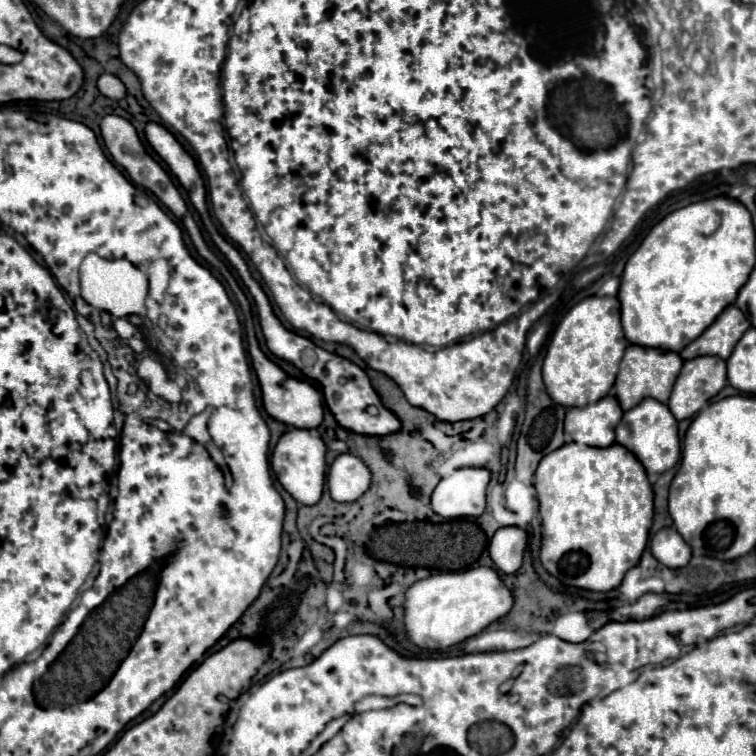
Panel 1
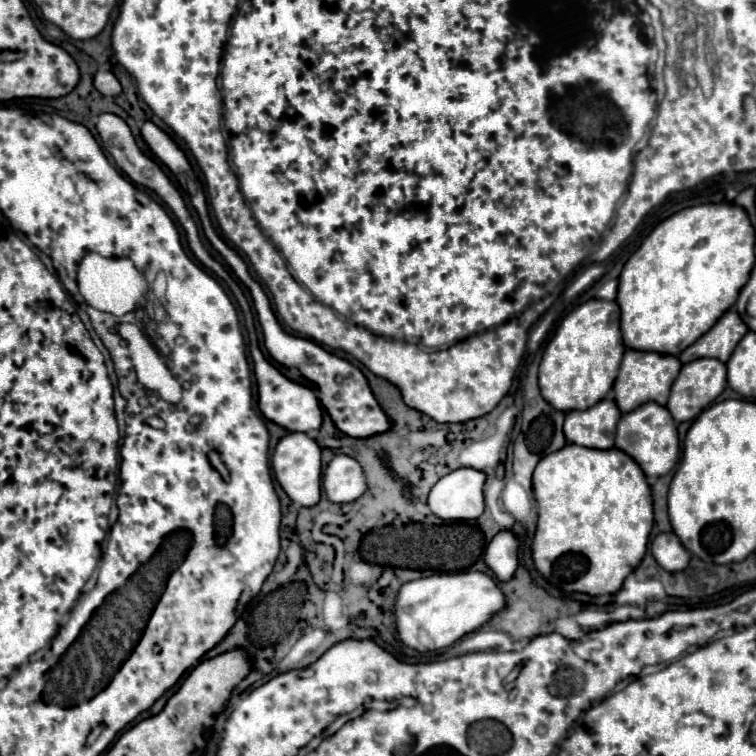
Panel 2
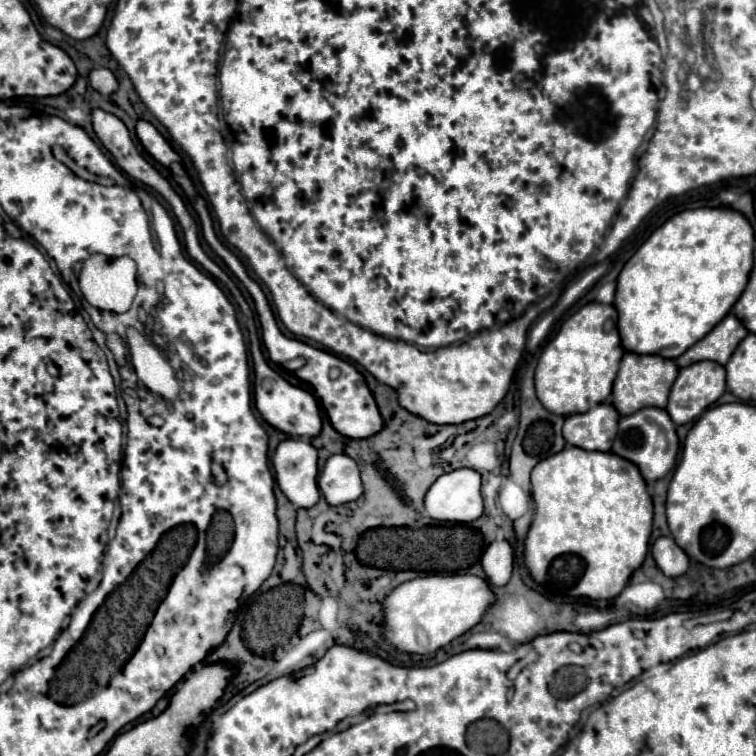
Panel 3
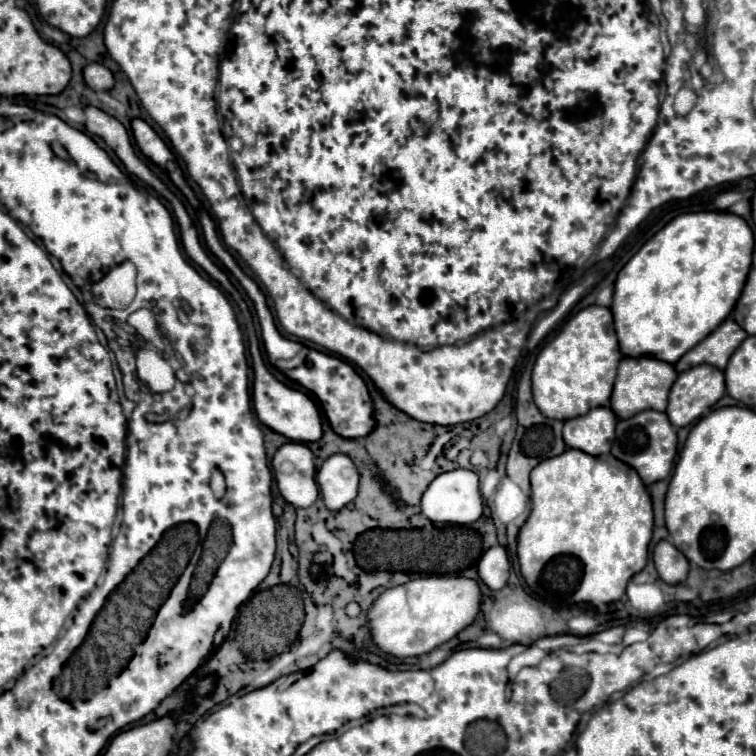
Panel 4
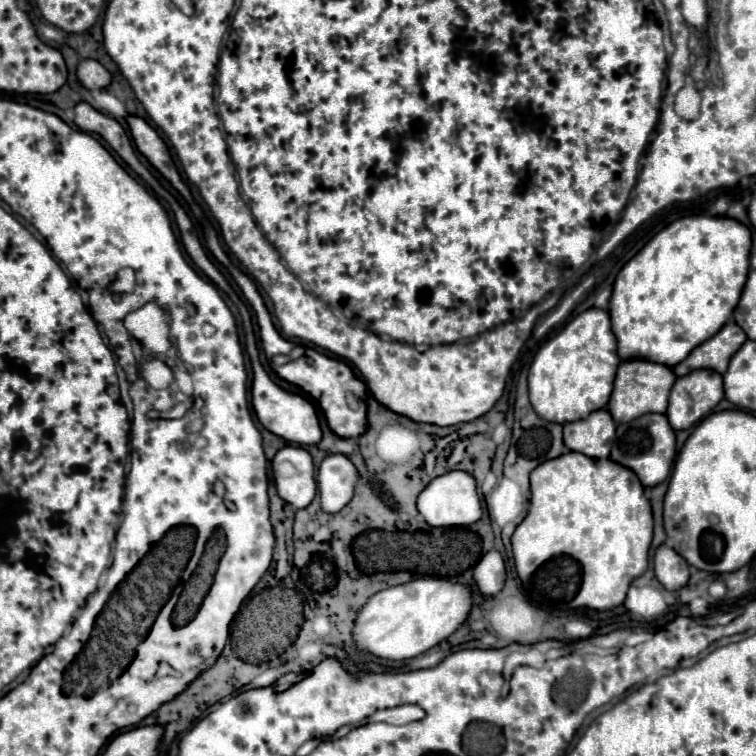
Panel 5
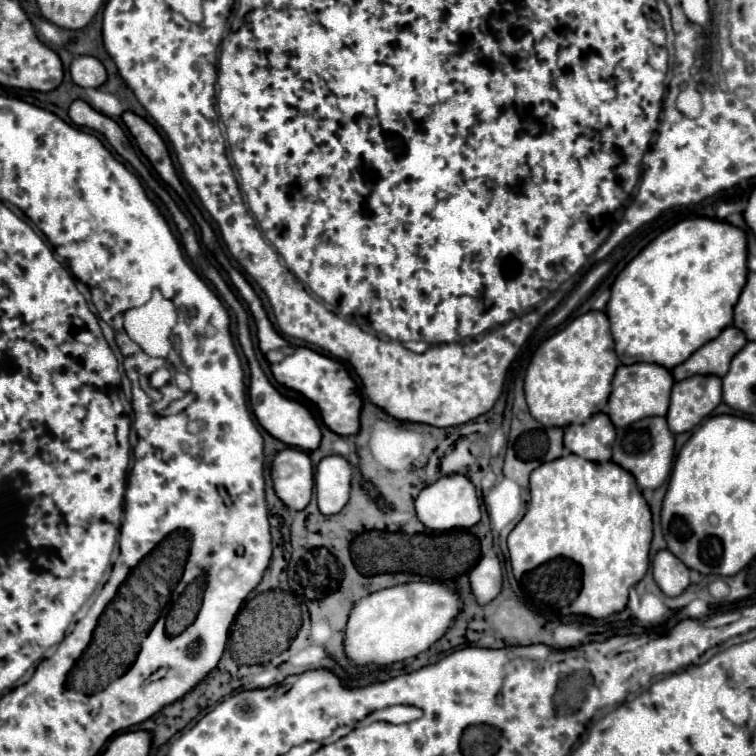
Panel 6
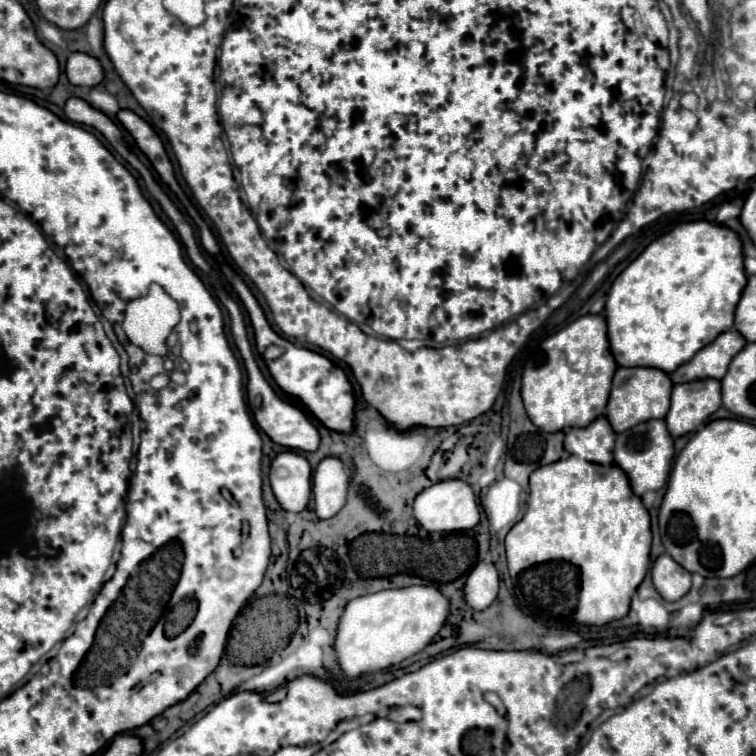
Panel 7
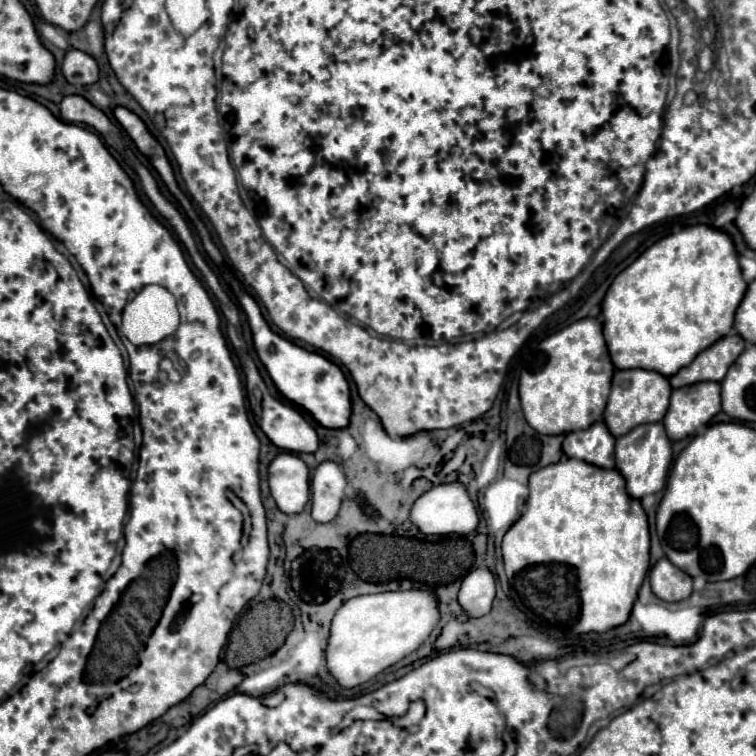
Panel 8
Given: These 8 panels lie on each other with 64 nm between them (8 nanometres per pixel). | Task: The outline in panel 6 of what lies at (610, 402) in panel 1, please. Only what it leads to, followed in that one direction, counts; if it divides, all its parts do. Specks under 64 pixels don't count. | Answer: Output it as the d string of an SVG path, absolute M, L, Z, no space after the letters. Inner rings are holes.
M596 414L584 424L564 428L564 446L586 460L608 462L612 458L612 440L616 430L606 414Z

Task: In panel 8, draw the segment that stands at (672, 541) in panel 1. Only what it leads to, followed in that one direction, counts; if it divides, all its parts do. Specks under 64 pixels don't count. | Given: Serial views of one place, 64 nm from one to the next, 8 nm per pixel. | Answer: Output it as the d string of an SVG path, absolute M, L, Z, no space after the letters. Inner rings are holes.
M668 558L658 560L650 570L652 592L664 602L680 602L692 594L692 578Z

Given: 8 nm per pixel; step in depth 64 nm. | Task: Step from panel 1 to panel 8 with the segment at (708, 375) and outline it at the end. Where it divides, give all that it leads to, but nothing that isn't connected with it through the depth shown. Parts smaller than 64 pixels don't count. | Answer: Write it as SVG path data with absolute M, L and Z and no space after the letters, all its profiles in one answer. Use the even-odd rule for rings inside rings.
M700 382L672 392L670 408L662 420L672 442L696 434L720 412L720 384Z

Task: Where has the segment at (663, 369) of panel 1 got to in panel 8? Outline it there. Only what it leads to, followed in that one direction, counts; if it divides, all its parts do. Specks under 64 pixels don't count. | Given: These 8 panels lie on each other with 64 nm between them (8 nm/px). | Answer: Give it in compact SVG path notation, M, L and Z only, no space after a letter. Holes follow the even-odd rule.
M616 370L612 378L612 392L608 396L608 406L604 412L604 422L608 424L608 430L612 436L624 436L624 432L630 432L632 428L640 424L660 422L664 418L664 412L670 404L670 382L658 372L652 370Z

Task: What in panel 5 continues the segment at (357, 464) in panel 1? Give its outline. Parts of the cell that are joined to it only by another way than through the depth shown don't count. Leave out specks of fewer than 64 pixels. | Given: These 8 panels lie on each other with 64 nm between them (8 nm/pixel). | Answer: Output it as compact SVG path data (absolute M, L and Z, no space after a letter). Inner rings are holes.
M342 454L326 456L316 476L322 510L328 514L340 512L352 500L356 480L358 472L346 456Z

